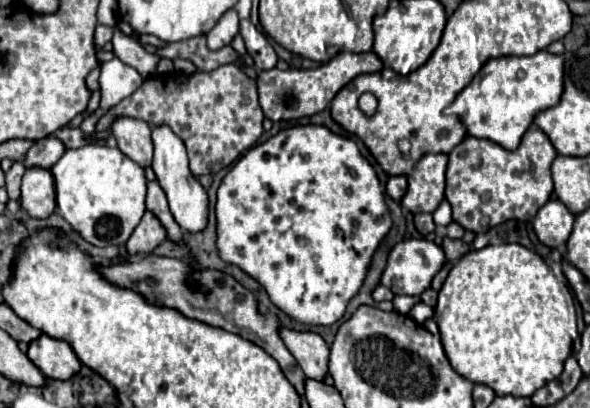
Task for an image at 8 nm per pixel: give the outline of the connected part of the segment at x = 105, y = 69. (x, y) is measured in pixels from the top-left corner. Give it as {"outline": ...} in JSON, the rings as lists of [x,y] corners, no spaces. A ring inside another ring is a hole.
{"outline":[[[112,58],[110,62],[104,62],[100,66],[100,90],[102,90],[102,100],[98,110],[88,116],[82,122],[82,130],[86,134],[92,134],[96,128],[96,122],[110,110],[114,108],[120,100],[124,100],[126,96],[130,96],[134,90],[138,90],[142,86],[144,78],[132,68],[126,66],[124,62],[120,62],[118,58]]]}

